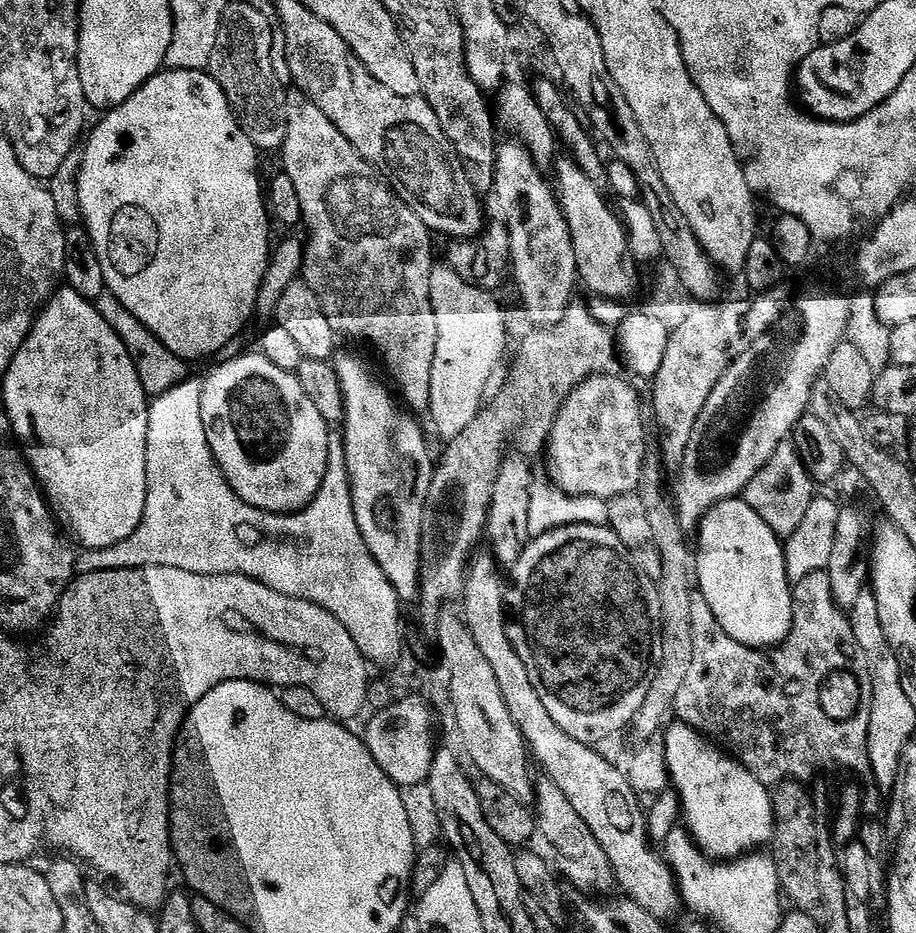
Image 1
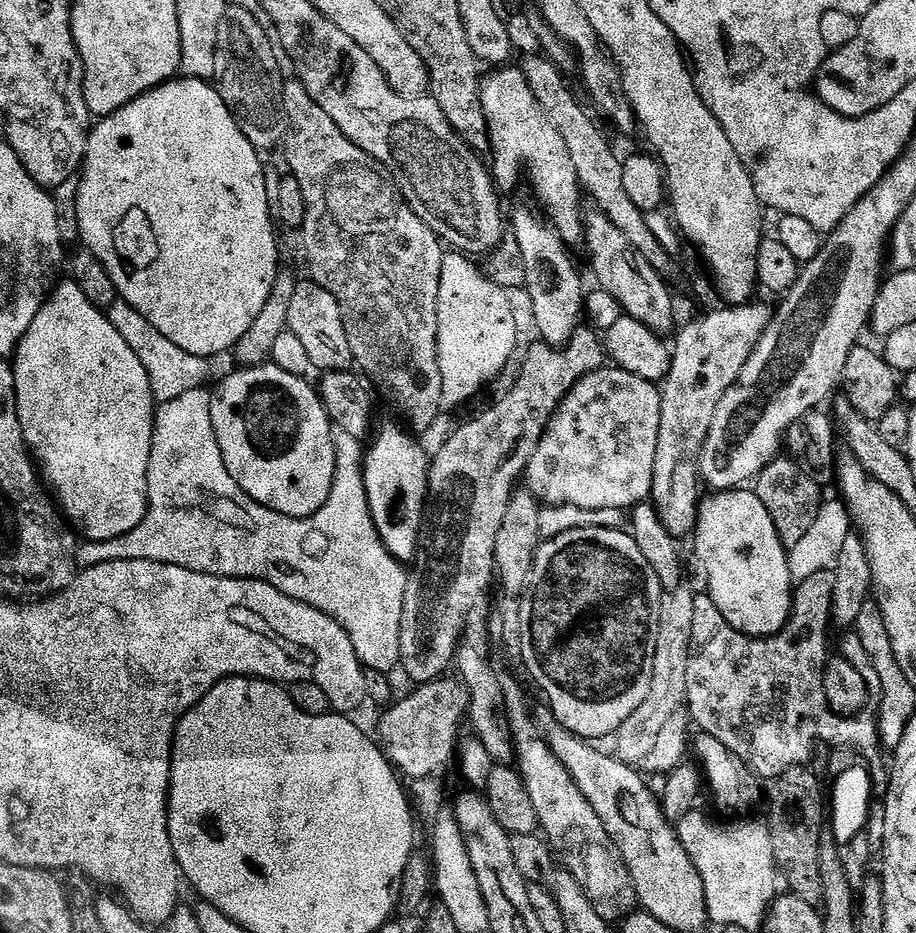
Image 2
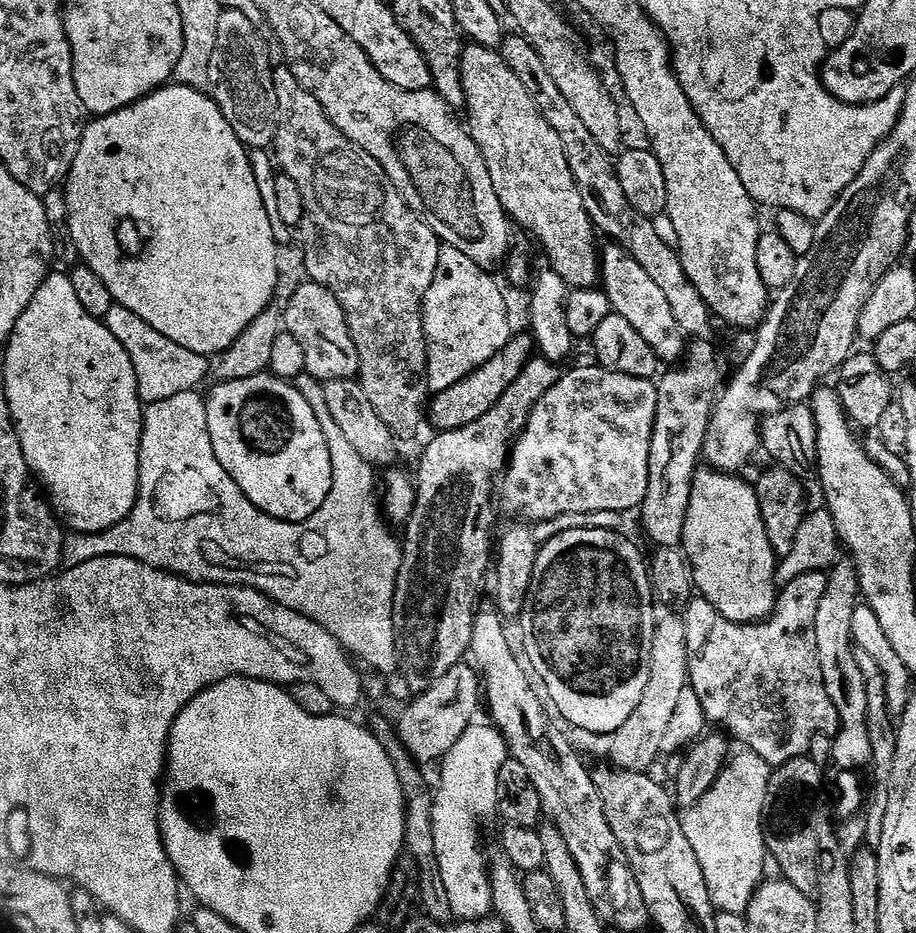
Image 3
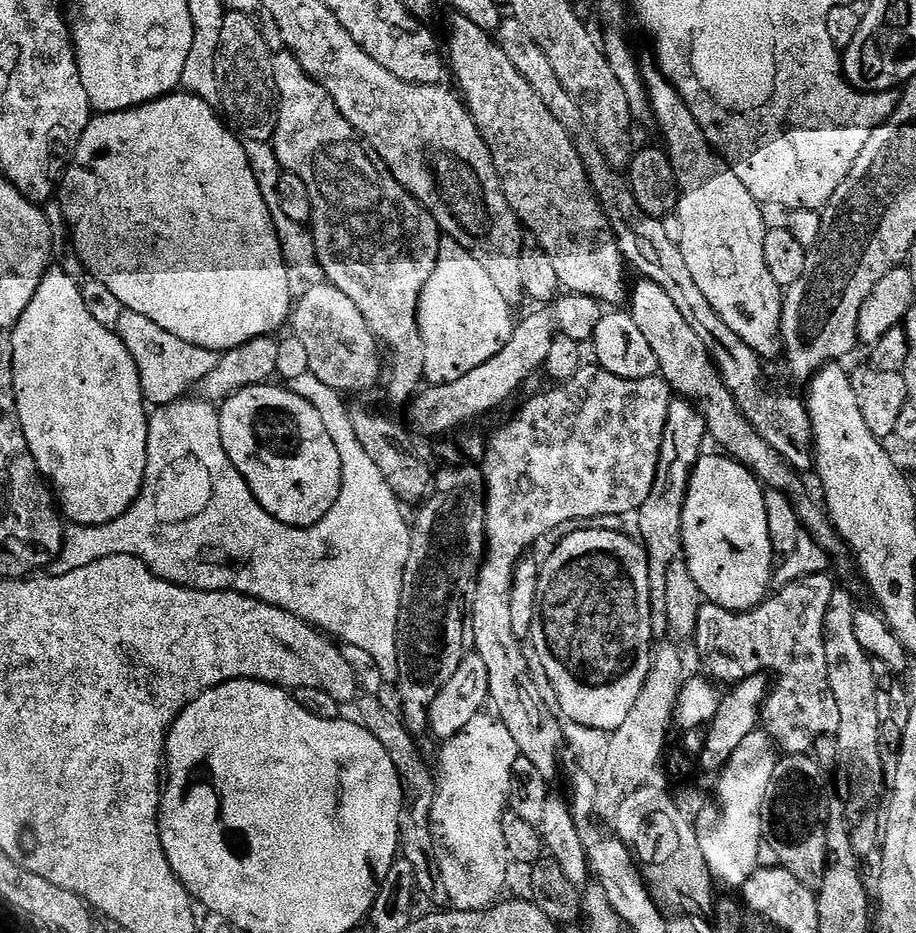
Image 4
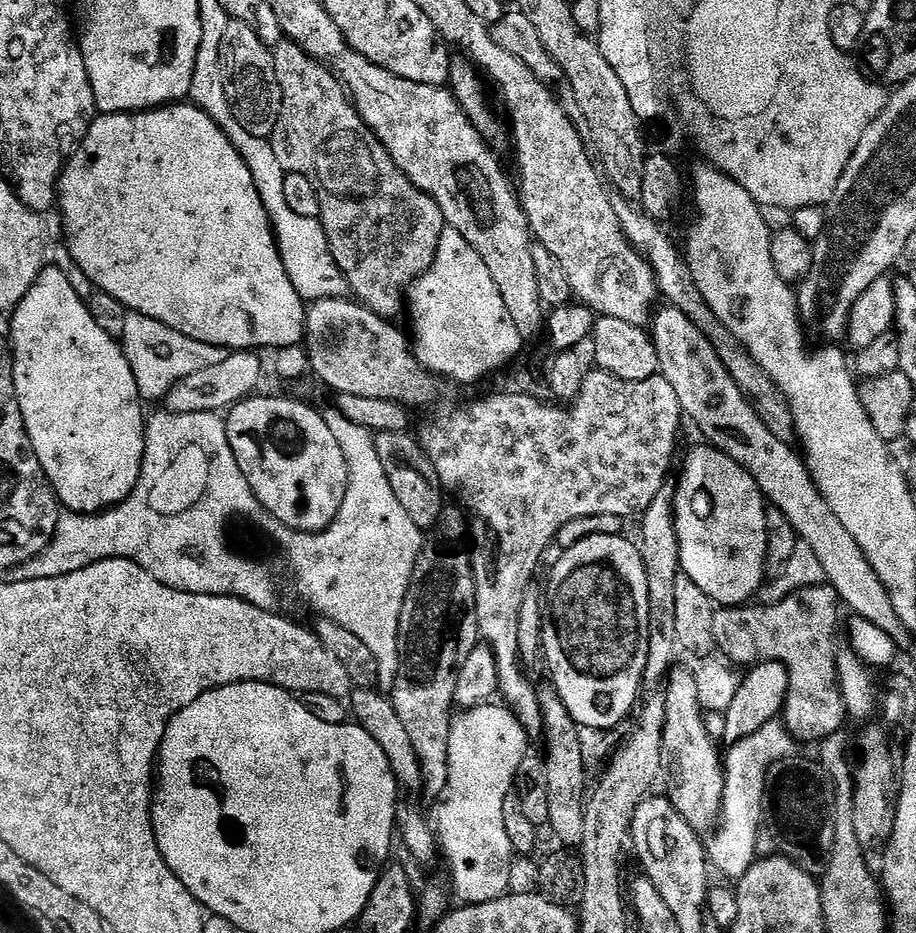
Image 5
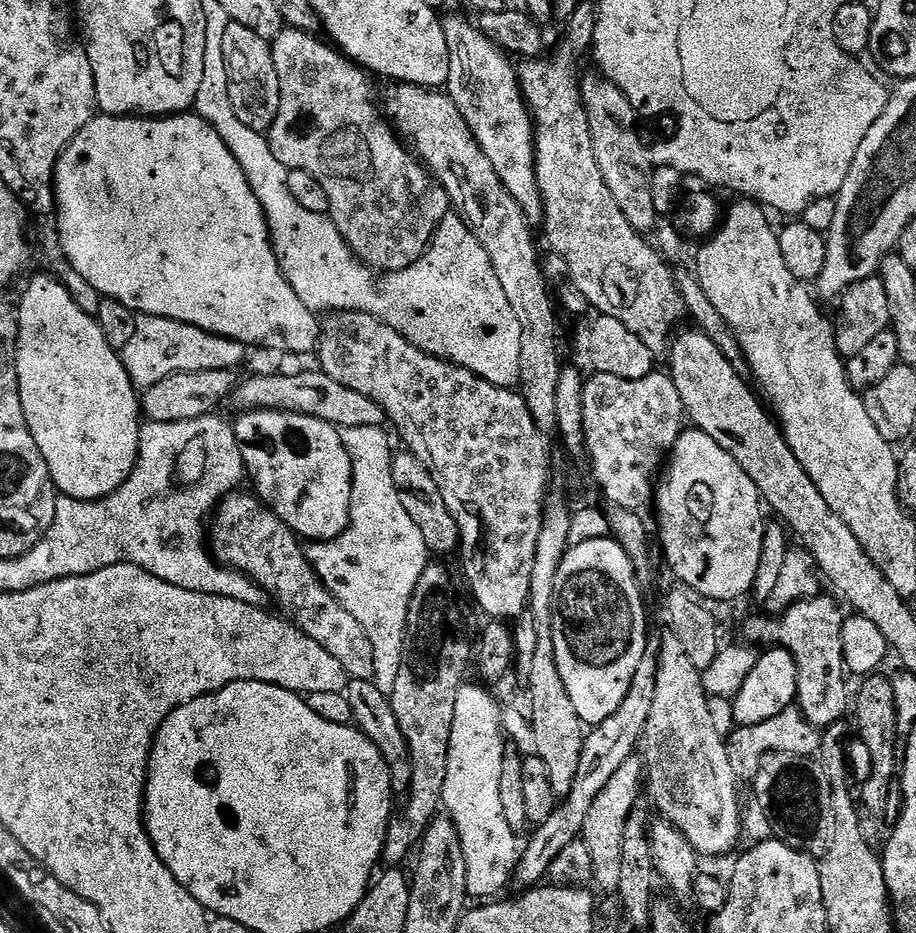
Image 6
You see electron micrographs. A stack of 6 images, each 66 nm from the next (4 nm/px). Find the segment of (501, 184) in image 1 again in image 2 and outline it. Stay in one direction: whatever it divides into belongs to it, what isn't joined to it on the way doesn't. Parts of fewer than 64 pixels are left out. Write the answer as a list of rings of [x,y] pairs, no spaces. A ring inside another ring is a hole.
[[[532,212],[518,213],[516,221],[510,224],[510,232],[516,237],[518,246],[522,246],[522,258],[526,258],[524,288],[532,303],[532,316],[540,331],[539,339],[552,348],[563,348],[578,330],[579,324],[576,323],[580,316],[582,320],[582,307],[586,302],[586,287],[580,281],[575,262],[568,257],[569,245],[551,223],[543,224]]]

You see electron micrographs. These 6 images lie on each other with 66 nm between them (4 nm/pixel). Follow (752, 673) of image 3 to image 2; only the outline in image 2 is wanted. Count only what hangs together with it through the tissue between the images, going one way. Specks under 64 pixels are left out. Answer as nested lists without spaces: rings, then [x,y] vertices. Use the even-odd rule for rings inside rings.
[[[827,571],[822,574],[813,574],[811,578],[799,581],[794,588],[792,614],[788,618],[788,625],[781,632],[776,633],[775,636],[769,636],[767,638],[753,638],[744,632],[739,632],[731,628],[726,622],[726,618],[722,618],[718,606],[714,606],[714,602],[707,594],[700,594],[700,597],[691,601],[692,609],[694,610],[694,634],[692,635],[692,657],[686,670],[686,711],[691,723],[695,727],[697,724],[700,727],[699,731],[703,735],[713,736],[715,740],[722,742],[722,746],[726,746],[726,750],[730,750],[735,754],[757,777],[765,776],[765,781],[768,782],[775,780],[777,776],[781,776],[788,768],[799,768],[807,765],[809,763],[808,759],[811,758],[812,751],[815,750],[816,743],[819,740],[824,744],[833,744],[831,747],[836,750],[851,749],[856,736],[860,736],[864,732],[864,724],[860,721],[862,719],[845,718],[836,714],[828,704],[826,694],[823,690],[825,665],[830,660],[830,653],[828,654],[828,626],[830,627],[833,579],[833,573]]]

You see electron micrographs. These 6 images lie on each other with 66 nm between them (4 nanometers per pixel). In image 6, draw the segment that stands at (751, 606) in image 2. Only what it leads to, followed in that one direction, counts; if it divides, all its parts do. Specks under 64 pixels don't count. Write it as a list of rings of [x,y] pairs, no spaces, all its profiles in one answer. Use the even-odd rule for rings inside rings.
[[[688,426],[680,433],[676,440],[676,445],[671,450],[670,459],[666,464],[666,471],[662,476],[662,483],[658,488],[658,504],[659,500],[660,544],[664,547],[664,556],[668,559],[668,564],[672,567],[673,574],[677,576],[675,579],[679,583],[686,585],[687,588],[694,589],[699,596],[703,596],[709,602],[715,602],[715,600],[736,600],[739,596],[744,595],[747,597],[752,591],[752,583],[758,574],[758,562],[762,558],[762,538],[764,537],[764,525],[766,523],[766,517],[764,517],[766,508],[760,499],[758,486],[754,486],[750,474],[746,474],[746,470],[742,470],[742,466],[738,466],[738,462],[734,462],[734,458],[730,458],[730,454],[726,454],[726,450],[722,450],[722,446],[718,446],[718,442],[714,442],[714,438],[710,438],[710,434]]]

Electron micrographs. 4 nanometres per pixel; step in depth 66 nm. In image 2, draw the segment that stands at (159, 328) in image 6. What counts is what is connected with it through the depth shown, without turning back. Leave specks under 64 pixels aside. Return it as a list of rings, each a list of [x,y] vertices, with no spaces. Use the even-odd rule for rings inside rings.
[[[117,299],[109,304],[106,315],[114,330],[118,330],[122,338],[126,338],[130,350],[138,354],[138,362],[142,362],[145,367],[152,387],[153,401],[165,404],[174,398],[182,398],[182,394],[190,390],[207,385],[209,361],[182,350],[182,346],[174,346],[174,342],[167,340],[148,319],[138,314],[138,310],[131,308],[125,300]]]

